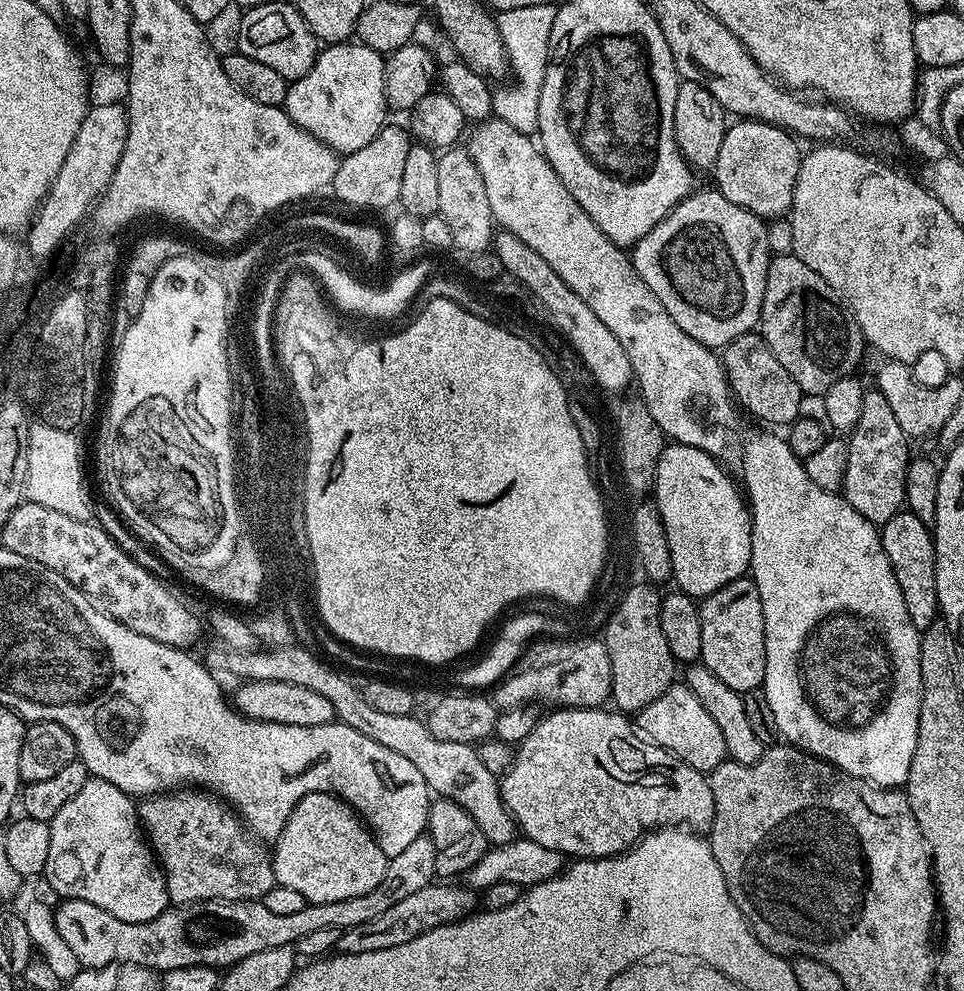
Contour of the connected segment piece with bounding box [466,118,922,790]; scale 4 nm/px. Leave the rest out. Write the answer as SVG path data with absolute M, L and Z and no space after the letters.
M489 118L477 123L473 127L476 129L473 130L472 137L466 141L466 147L472 156L472 161L478 166L478 174L482 176L482 182L485 183L486 197L489 199L493 221L497 225L500 224L499 227L503 231L514 234L522 242L526 242L526 246L530 246L530 250L538 250L538 254L542 254L542 258L546 258L546 262L550 262L550 266L558 274L558 278L562 278L562 282L566 282L566 286L570 286L570 290L574 290L574 294L578 294L578 298L582 298L582 302L586 302L586 306L590 306L590 310L594 310L594 314L598 314L598 319L610 329L610 334L614 334L614 338L618 338L618 342L622 342L622 350L626 350L626 358L630 358L635 383L637 385L640 383L638 396L649 408L650 414L661 427L665 437L669 441L694 446L698 450L716 457L721 465L727 466L735 473L738 480L738 475L740 475L741 481L739 480L739 483L742 485L742 492L746 497L746 503L752 517L750 578L758 586L758 598L762 598L762 618L764 619L764 633L766 634L766 670L764 671L762 691L766 694L766 702L770 702L770 711L773 712L774 719L778 722L781 737L787 743L795 744L796 747L801 748L803 752L817 756L818 759L834 765L835 768L841 768L846 774L868 780L871 784L875 784L877 788L896 790L907 785L908 775L910 774L910 758L914 758L914 746L918 742L918 710L922 702L921 629L916 628L914 622L910 622L910 614L906 614L906 602L902 598L901 588L898 587L898 578L894 578L890 558L886 558L886 550L880 541L877 525L871 524L866 518L862 518L862 514L858 514L858 510L854 510L854 506L850 506L843 495L830 490L822 490L822 486L810 482L810 474L806 474L803 460L799 460L794 454L794 450L790 450L788 441L783 435L771 436L768 433L771 431L761 430L751 423L748 423L749 425L744 424L745 417L738 411L738 405L728 387L728 380L724 376L724 365L721 357L706 345L694 342L694 338L690 338L690 334L686 334L686 330L682 330L682 326L678 326L678 322L674 322L670 318L670 314L666 314L666 306L662 306L658 302L658 298L654 298L650 286L646 286L646 282L642 282L642 278L634 270L629 253L618 247L614 242L610 242L610 238L606 238L606 234L602 234L602 230L598 230L598 226L594 226L594 222L590 222L590 214L586 214L586 210L582 210L582 206L578 206L578 202L574 202L570 190L566 190L566 186L562 186L562 178L558 178L558 174L554 174L550 162L540 151L537 141L533 137L531 140L526 133L519 132L515 128L516 126L510 120Z

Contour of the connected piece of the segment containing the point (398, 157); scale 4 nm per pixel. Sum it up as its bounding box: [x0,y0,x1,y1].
[330,122,413,208]

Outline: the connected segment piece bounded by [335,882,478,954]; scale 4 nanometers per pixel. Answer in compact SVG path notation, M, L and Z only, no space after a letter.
M433 882L422 890L414 890L403 902L390 906L378 918L370 922L362 922L362 926L350 926L340 933L335 951L346 954L366 954L370 950L390 950L390 946L402 946L402 942L410 942L410 938L418 938L418 934L434 930L438 926L457 924L475 913L478 908L478 896L473 889L461 886L456 882Z

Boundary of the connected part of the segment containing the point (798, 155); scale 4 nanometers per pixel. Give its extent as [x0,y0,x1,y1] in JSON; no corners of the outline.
[714,118,802,222]

